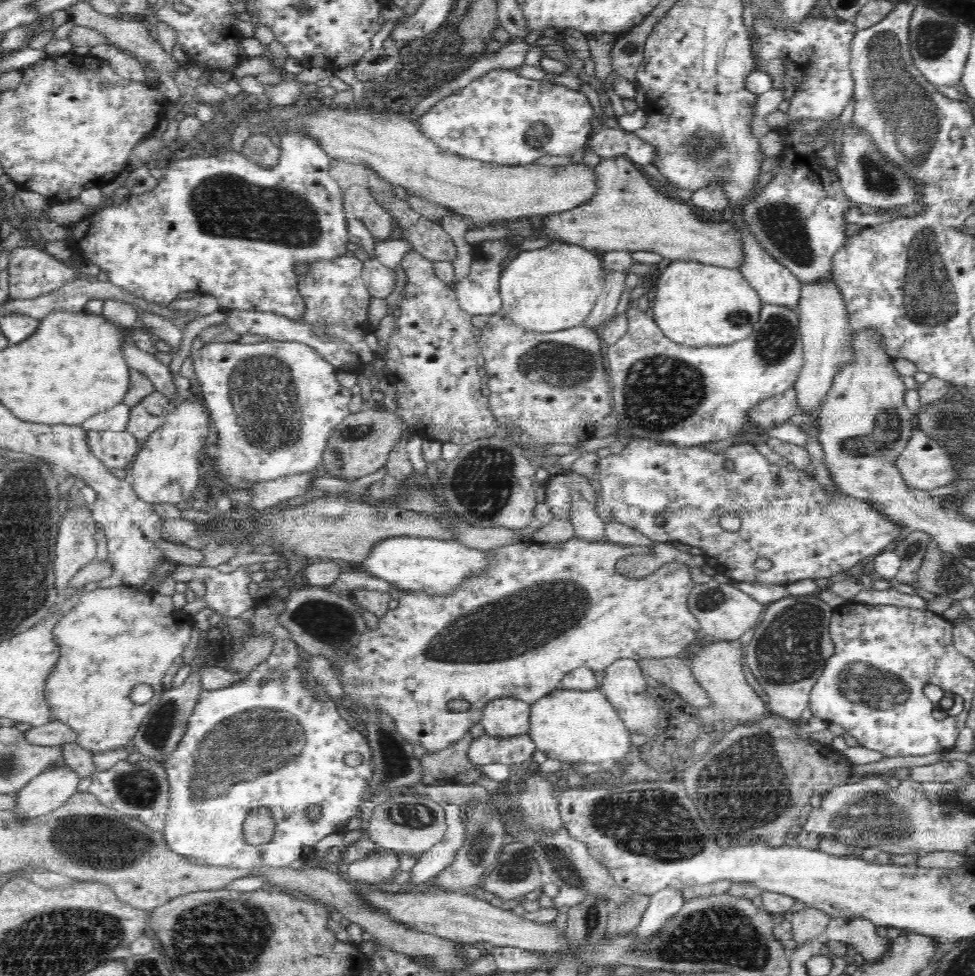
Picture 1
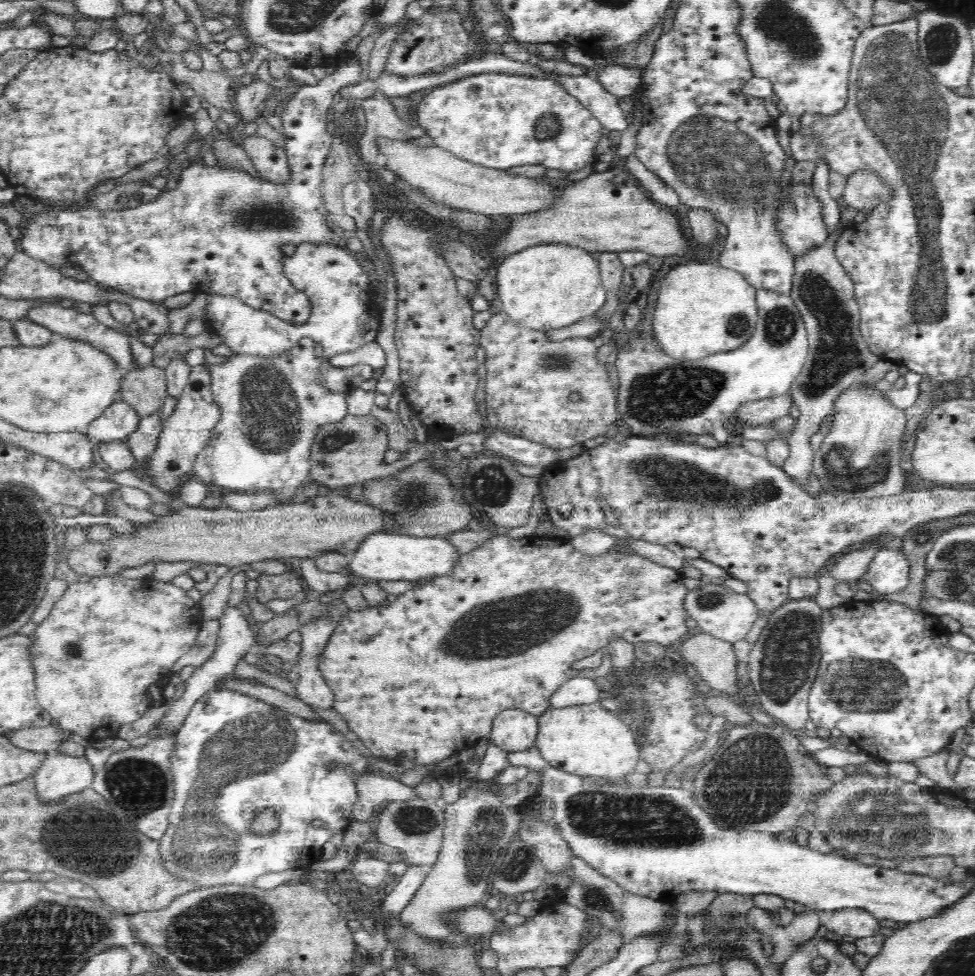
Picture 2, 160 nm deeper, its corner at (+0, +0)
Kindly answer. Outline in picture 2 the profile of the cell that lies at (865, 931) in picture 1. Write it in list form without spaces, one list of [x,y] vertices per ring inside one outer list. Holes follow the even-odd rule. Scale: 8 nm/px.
[[[844,909],[820,912],[821,924],[841,937],[866,938],[879,932],[878,919],[862,909]]]

